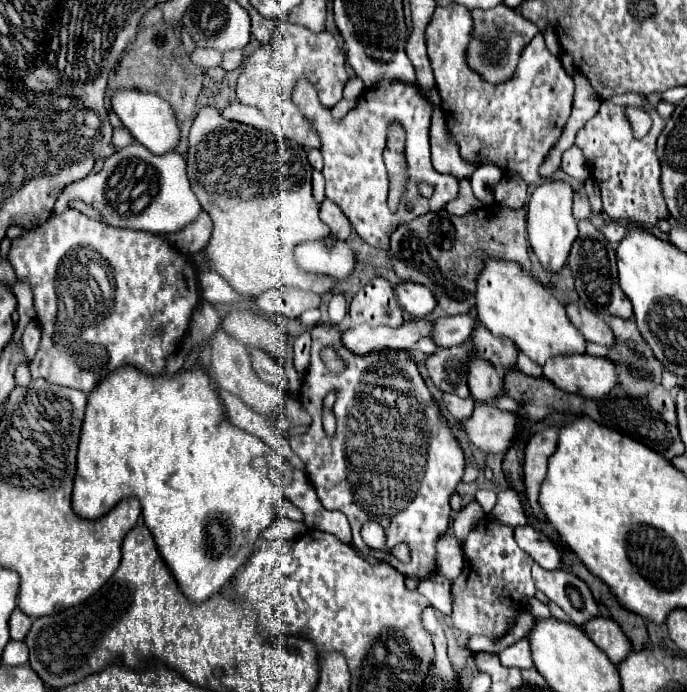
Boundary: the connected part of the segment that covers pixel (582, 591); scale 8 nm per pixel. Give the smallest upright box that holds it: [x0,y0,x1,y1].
[532,564,598,626]

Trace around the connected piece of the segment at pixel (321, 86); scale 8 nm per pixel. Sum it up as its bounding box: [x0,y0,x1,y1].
[236,20,350,150]

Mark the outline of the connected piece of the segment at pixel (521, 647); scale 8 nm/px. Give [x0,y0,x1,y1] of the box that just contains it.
[500,640,534,668]

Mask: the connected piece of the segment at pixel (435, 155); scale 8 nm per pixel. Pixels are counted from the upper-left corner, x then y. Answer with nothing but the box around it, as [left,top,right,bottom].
[430,108,476,178]

